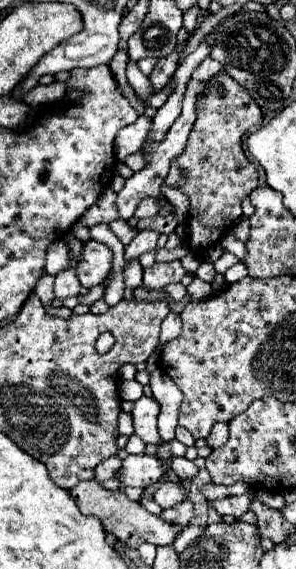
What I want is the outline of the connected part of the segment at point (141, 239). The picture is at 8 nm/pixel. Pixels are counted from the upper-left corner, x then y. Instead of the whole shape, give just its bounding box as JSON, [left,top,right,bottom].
[124,231,158,265]

